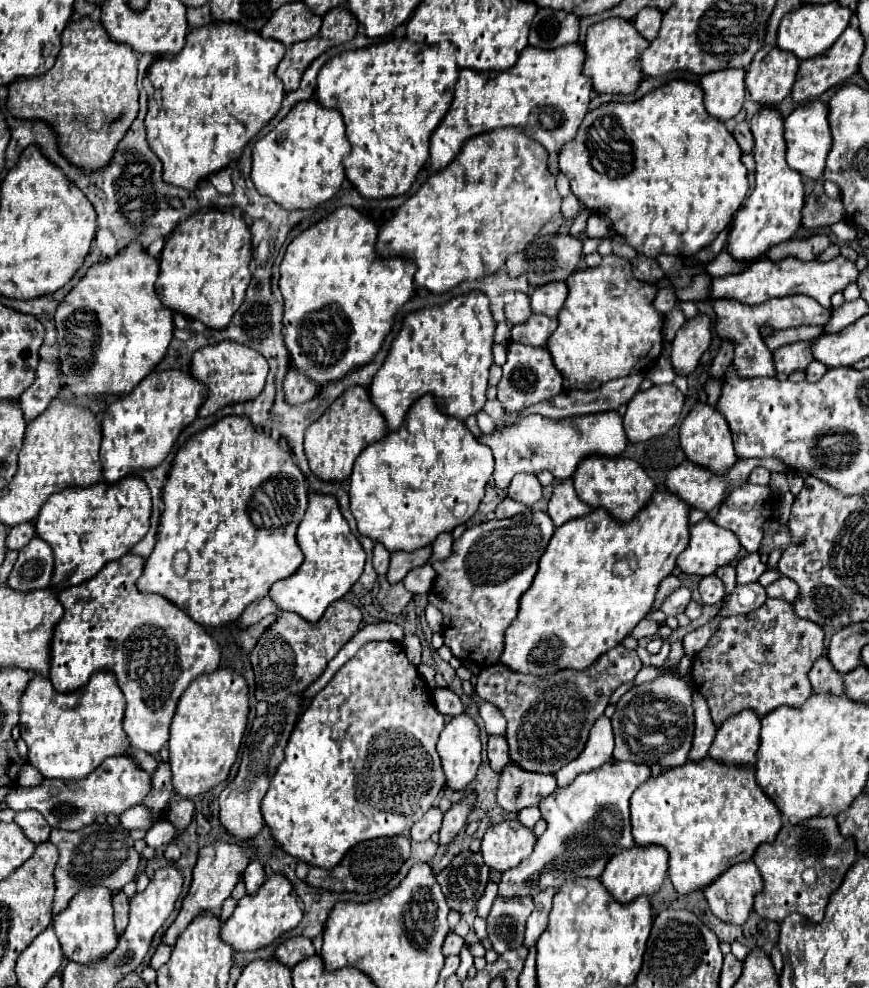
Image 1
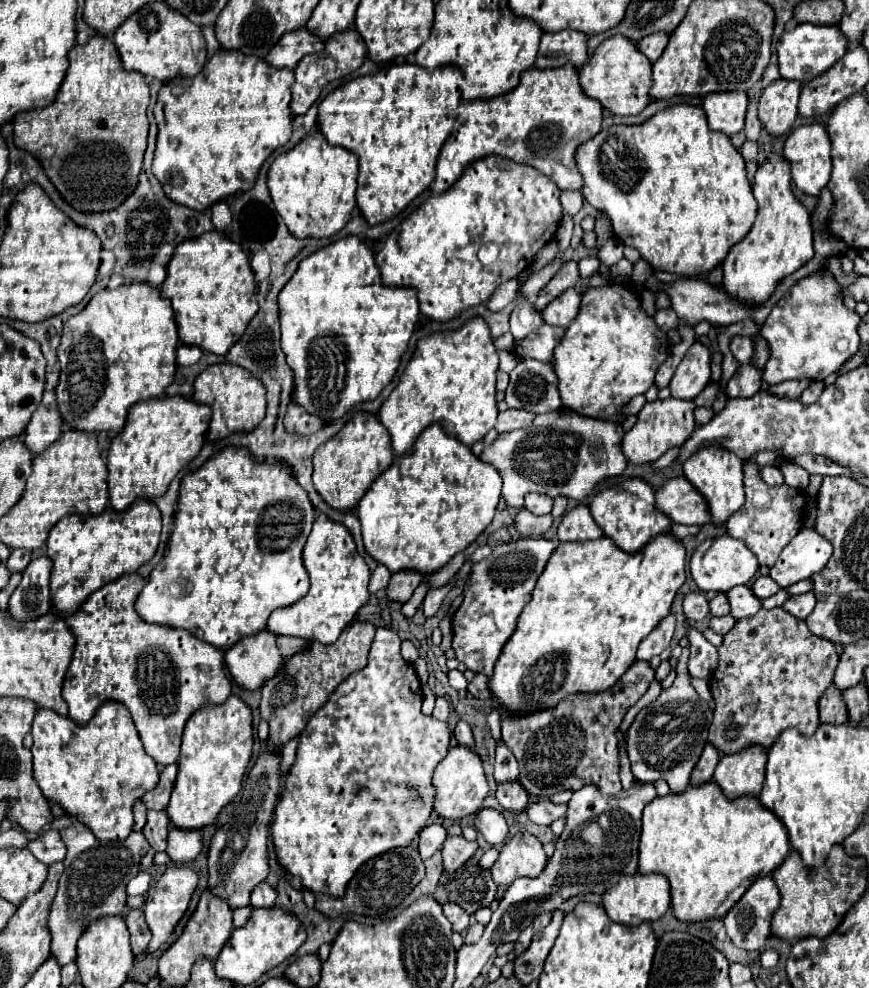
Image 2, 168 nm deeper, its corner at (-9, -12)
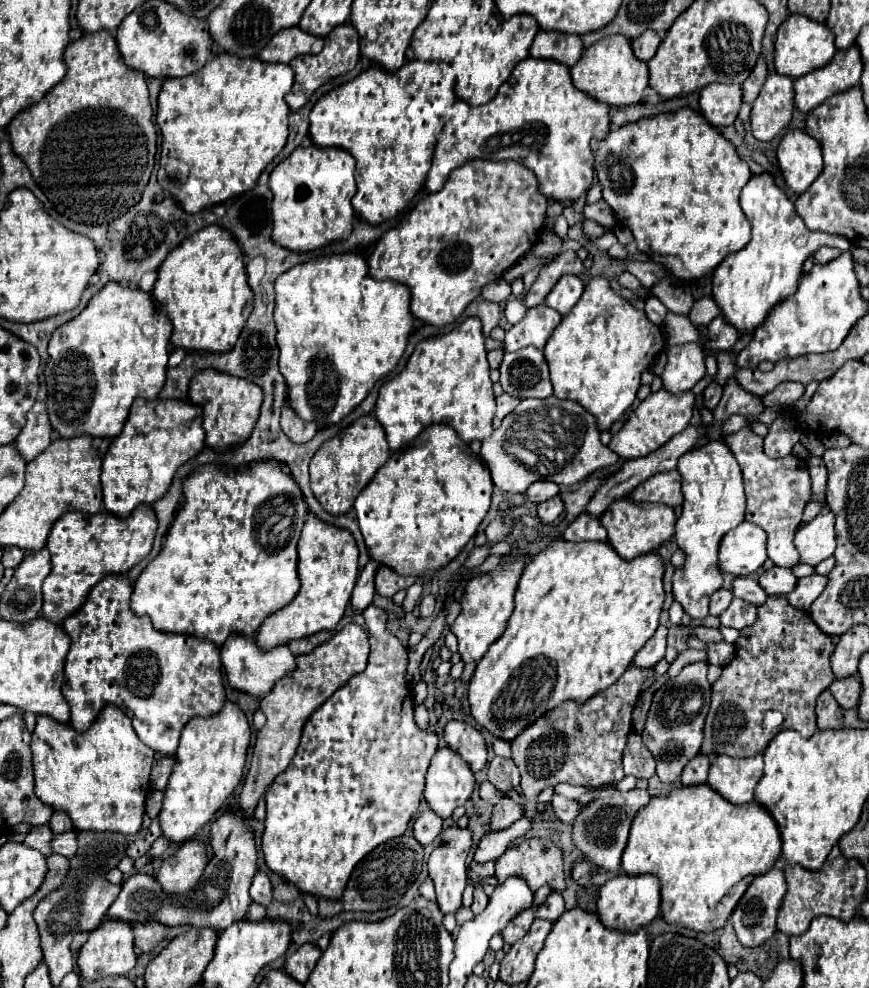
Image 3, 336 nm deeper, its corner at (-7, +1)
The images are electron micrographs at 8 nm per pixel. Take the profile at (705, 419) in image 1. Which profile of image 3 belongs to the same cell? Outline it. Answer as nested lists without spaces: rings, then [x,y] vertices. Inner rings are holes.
[[[711,440],[679,458],[677,470],[683,476],[683,512],[677,520],[675,540],[687,554],[685,564],[673,574],[673,596],[691,618],[709,614],[709,596],[721,588],[723,578],[717,568],[717,550],[725,532],[743,522],[745,492],[741,468],[723,440]]]

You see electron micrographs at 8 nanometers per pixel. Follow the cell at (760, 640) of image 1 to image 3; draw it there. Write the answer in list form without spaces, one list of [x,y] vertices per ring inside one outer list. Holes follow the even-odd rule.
[[[769,596],[765,604],[757,606],[755,624],[741,630],[737,646],[739,650],[735,648],[735,658],[723,666],[721,678],[713,684],[701,752],[729,754],[737,758],[763,752],[771,740],[761,728],[761,718],[767,708],[779,708],[783,712],[783,728],[797,730],[803,738],[809,738],[817,730],[815,700],[835,680],[829,660],[835,648],[831,636],[817,628],[809,612],[793,608],[785,596]],[[745,636],[751,638],[751,648],[743,646]],[[739,708],[743,712],[747,710],[747,716],[743,714],[743,724],[733,720],[733,714],[737,714]]]

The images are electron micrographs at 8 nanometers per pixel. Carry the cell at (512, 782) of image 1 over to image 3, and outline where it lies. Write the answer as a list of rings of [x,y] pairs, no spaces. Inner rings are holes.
[[[555,794],[553,796],[553,800],[551,800],[551,810],[553,810],[553,814],[561,820],[561,822],[565,822],[565,824],[571,824],[573,822],[573,816],[577,814],[577,808],[581,808],[575,800],[567,800],[565,796],[561,796],[561,794]]]

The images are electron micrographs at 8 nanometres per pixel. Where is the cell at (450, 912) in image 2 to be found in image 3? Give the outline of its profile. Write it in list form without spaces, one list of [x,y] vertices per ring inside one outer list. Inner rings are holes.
[[[449,826],[441,832],[441,844],[429,856],[429,876],[435,882],[437,904],[445,914],[457,914],[457,910],[461,908],[461,896],[463,896],[463,890],[467,886],[465,860],[467,860],[467,854],[471,850],[471,844],[473,844],[473,836],[471,836],[469,828]]]

